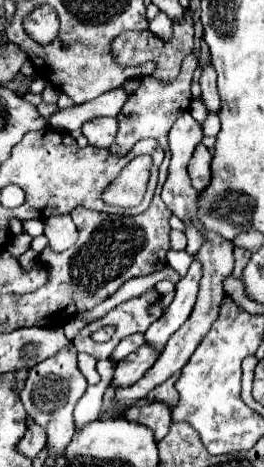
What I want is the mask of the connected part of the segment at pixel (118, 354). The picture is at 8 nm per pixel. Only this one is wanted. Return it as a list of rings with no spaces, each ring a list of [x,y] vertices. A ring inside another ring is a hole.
[[[136,333],[128,336],[116,346],[109,359],[111,362],[118,362],[128,356],[128,354],[135,352],[144,343],[144,334]]]

